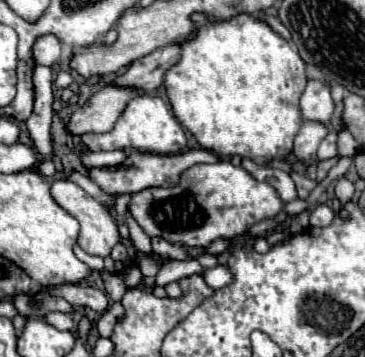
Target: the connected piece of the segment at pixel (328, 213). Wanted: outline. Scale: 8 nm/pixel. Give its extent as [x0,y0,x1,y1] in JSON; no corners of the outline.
[310,207,334,227]

